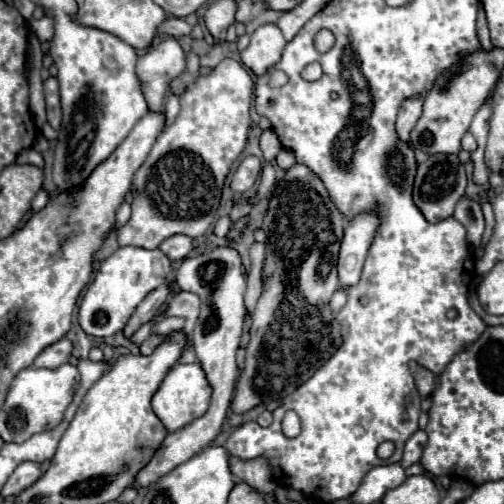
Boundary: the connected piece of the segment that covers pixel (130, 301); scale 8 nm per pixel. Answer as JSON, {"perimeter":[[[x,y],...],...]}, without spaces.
{"perimeter":[[[138,246],[118,248],[110,258],[106,258],[102,262],[102,266],[98,268],[92,284],[88,286],[88,290],[80,302],[78,322],[80,322],[82,330],[96,338],[112,336],[112,334],[124,330],[124,326],[130,320],[130,316],[134,314],[136,306],[154,288],[158,288],[158,284],[162,284],[162,280],[166,280],[170,272],[172,272],[172,262],[158,248],[156,250],[146,250],[146,248],[138,248]]]}

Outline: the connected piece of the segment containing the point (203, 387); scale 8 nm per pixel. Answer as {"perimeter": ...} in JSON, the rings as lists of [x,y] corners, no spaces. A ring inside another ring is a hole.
{"perimeter":[[[200,362],[176,364],[166,374],[166,378],[162,380],[158,392],[154,394],[152,408],[154,408],[156,416],[162,420],[162,424],[168,428],[168,432],[176,432],[178,428],[184,428],[186,424],[190,424],[192,420],[200,418],[208,410],[210,396],[212,396],[212,386],[208,384]]]}

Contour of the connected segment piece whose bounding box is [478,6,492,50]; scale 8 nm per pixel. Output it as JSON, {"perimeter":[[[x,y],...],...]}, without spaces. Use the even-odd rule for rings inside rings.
{"perimeter":[[[480,6],[480,12],[478,12],[478,38],[480,38],[480,44],[490,50],[492,48],[492,42],[490,42],[490,36],[488,36],[488,26],[486,26],[486,20],[484,20],[484,10]]]}

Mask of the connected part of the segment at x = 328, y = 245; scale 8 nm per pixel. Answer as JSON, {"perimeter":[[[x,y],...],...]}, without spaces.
{"perimeter":[[[294,164],[286,170],[286,176],[276,184],[262,230],[266,232],[266,262],[264,262],[264,292],[252,314],[254,326],[250,330],[250,342],[246,346],[246,364],[240,370],[236,392],[230,410],[244,414],[258,404],[282,400],[302,386],[338,348],[342,342],[340,328],[334,322],[334,314],[328,308],[330,296],[340,288],[336,274],[338,248],[344,236],[348,220],[332,204],[322,180],[304,164]]]}

